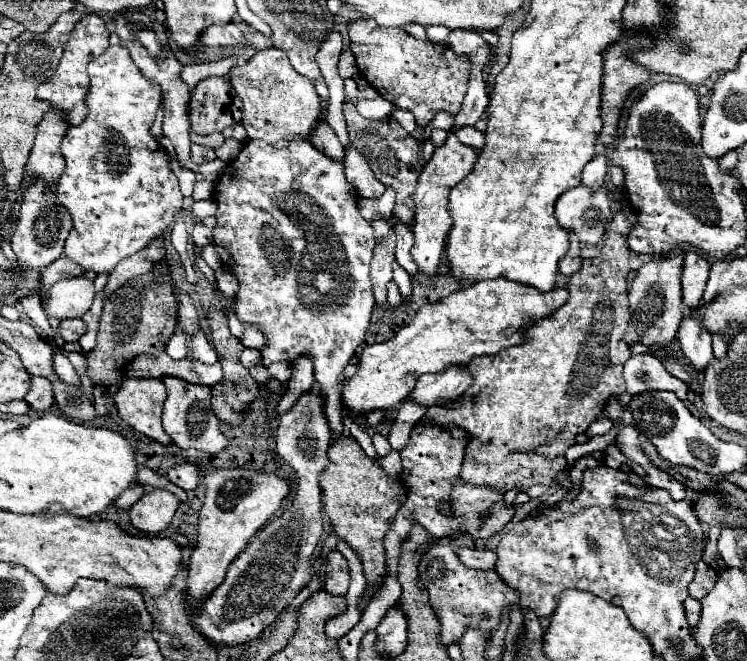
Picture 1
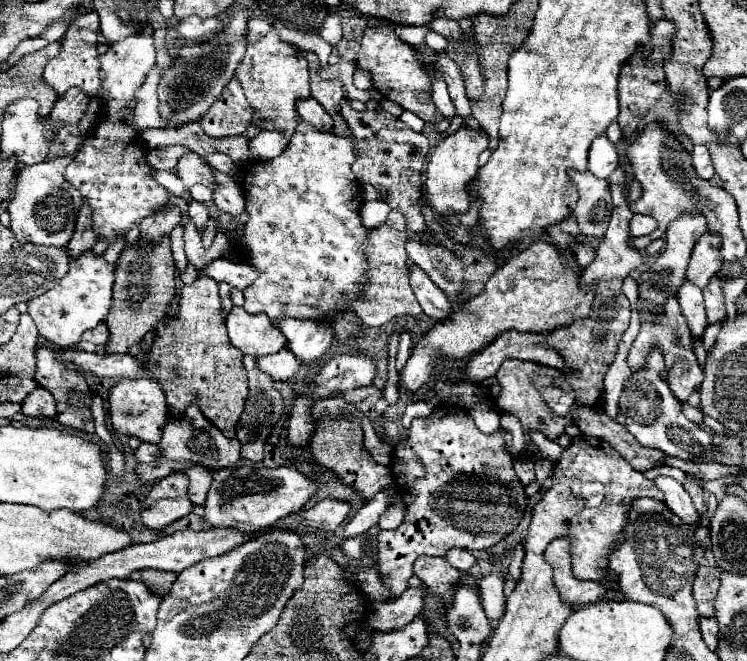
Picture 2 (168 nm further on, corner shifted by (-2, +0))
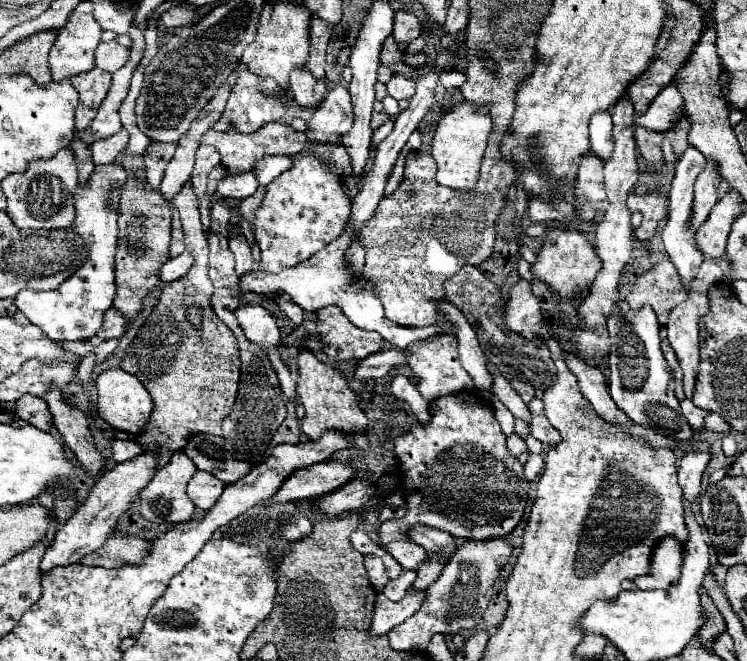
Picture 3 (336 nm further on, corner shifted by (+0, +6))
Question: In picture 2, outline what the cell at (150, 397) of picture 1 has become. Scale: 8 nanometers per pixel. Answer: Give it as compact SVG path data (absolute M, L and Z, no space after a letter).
M119 379L109 389L109 415L117 433L139 437L147 443L159 443L161 431L167 423L167 403L161 387L153 379Z

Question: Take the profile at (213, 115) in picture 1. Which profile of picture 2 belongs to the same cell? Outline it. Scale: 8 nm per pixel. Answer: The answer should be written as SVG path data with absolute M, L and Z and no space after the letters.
M231 79L227 91L219 97L219 103L211 105L211 111L199 119L203 131L211 137L233 137L247 131L253 121L253 107L247 103L243 87L237 79Z

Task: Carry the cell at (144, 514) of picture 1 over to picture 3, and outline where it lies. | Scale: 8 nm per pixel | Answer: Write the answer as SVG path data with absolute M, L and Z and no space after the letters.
M183 451L173 453L171 461L161 471L157 471L157 475L149 481L149 485L145 485L145 489L139 493L141 515L151 523L181 523L181 521L189 521L193 517L193 513L195 513L195 505L187 497L185 487L187 487L187 483L193 477L195 471L197 471L197 467L193 465L193 461Z

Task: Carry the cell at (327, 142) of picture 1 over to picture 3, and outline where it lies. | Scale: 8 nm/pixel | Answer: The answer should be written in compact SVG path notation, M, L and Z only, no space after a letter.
M295 69L291 73L291 87L289 87L295 103L303 109L313 111L327 93L327 85L317 81L307 69Z

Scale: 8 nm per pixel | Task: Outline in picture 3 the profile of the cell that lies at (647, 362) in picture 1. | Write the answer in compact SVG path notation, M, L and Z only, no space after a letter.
M709 413L709 415L705 417L705 429L707 429L707 431L717 431L717 433L727 433L727 431L731 431L731 427L729 427L717 413Z

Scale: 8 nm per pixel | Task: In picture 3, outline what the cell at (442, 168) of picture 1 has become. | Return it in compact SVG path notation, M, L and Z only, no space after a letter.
M471 103L453 105L453 109L437 123L433 135L431 155L437 163L437 183L455 191L471 191L479 177L479 165L483 151L487 147L487 137L491 131L489 109L473 107Z

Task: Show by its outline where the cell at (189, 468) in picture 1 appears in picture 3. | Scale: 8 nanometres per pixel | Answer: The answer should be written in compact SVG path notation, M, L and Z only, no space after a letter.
M197 471L189 485L187 485L187 495L191 497L191 501L203 509L203 511L209 511L217 497L221 495L225 483L223 481L217 481L217 477L213 477L213 473L205 473L205 471Z

